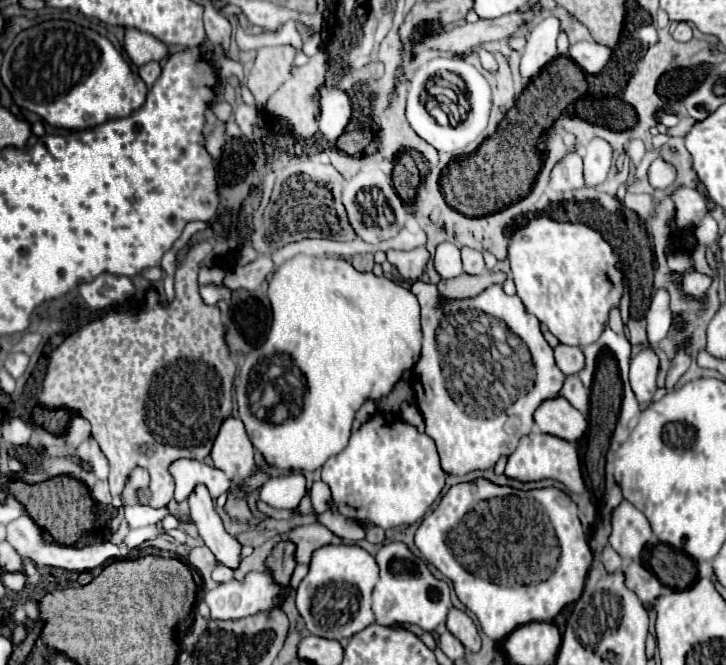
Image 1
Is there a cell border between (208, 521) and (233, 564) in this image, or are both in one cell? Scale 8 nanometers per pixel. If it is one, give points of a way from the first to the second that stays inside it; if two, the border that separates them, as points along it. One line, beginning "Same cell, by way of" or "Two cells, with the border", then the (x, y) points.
Same cell, by way of (224, 543)

